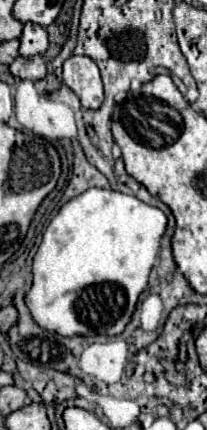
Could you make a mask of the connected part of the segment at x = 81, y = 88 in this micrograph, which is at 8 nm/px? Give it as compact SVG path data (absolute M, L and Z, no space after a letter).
M72 55L64 61L64 83L78 95L82 107L98 109L104 99L100 71L90 57Z

